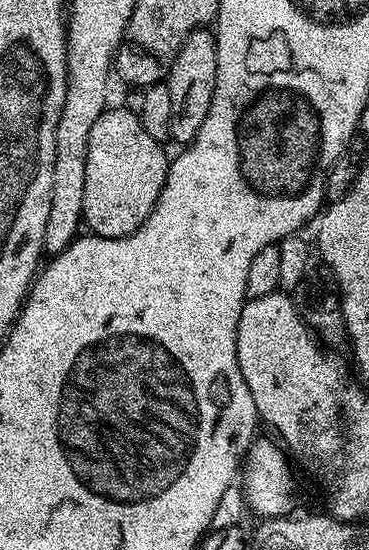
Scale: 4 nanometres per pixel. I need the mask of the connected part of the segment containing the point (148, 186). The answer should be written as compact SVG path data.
M111 106L88 133L88 169L84 169L82 217L93 234L119 239L138 231L166 184L168 155L159 140L144 129L139 112Z

